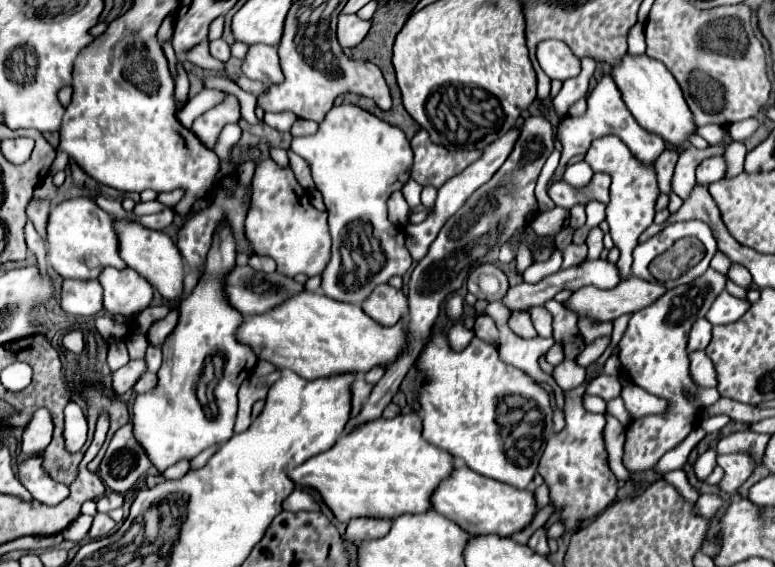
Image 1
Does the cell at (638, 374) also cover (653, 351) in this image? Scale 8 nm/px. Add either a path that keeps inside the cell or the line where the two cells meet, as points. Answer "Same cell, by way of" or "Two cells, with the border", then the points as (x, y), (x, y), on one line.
Same cell, by way of (641, 374), (651, 365)

